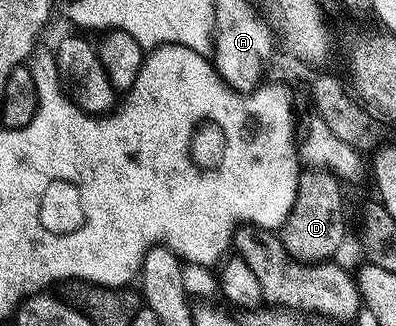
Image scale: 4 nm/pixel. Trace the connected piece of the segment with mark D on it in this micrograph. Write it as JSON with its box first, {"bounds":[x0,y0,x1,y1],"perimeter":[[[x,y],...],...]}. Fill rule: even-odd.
{"bounds":[281,169,347,263],"perimeter":[[[307,169],[299,176],[297,197],[293,209],[281,228],[283,248],[292,260],[301,263],[321,263],[335,257],[347,235],[347,219],[343,216],[341,180],[330,171]]]}

